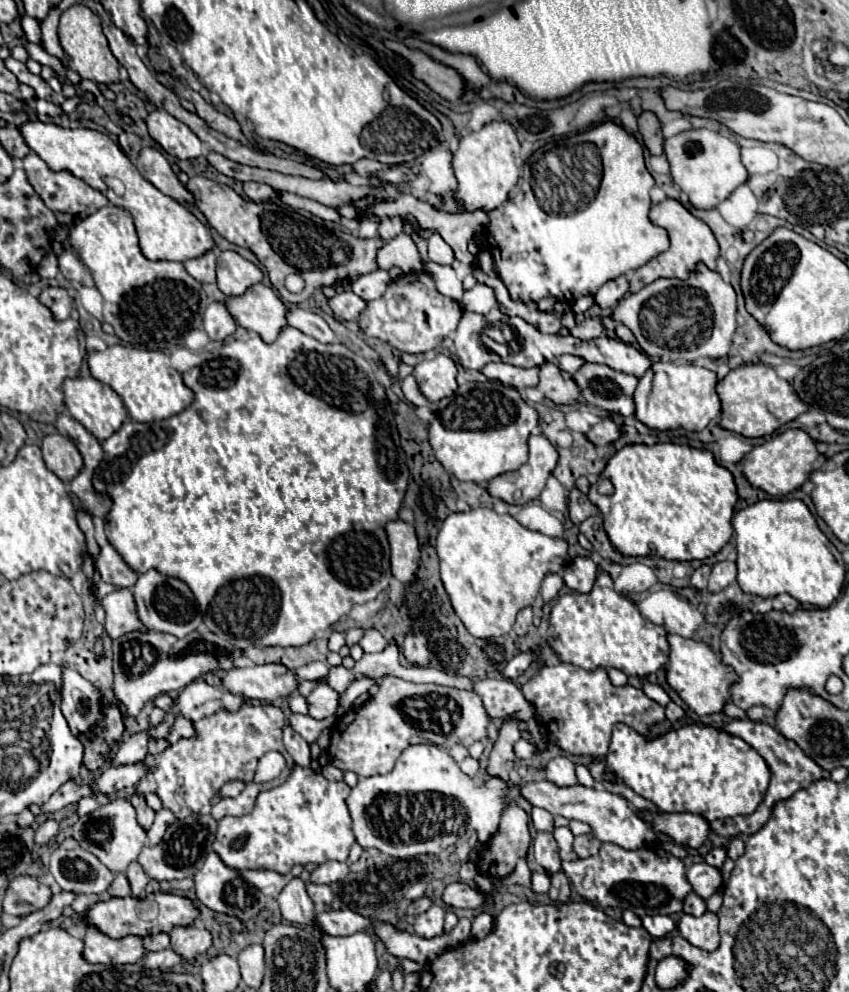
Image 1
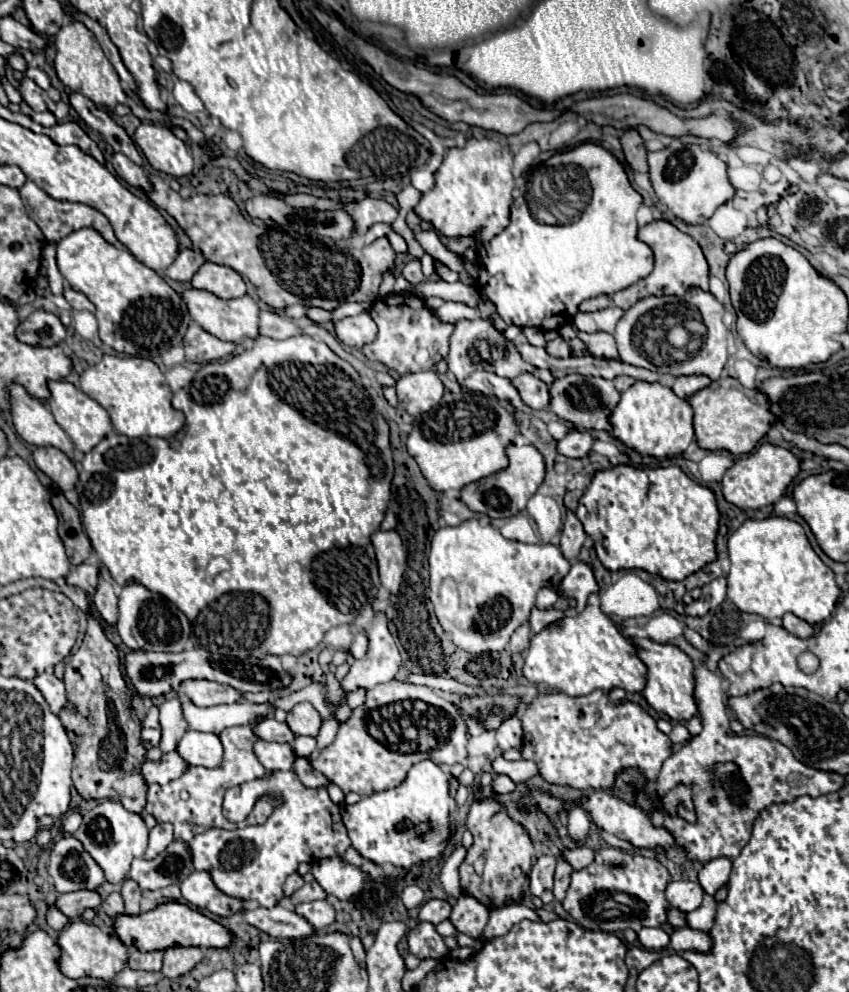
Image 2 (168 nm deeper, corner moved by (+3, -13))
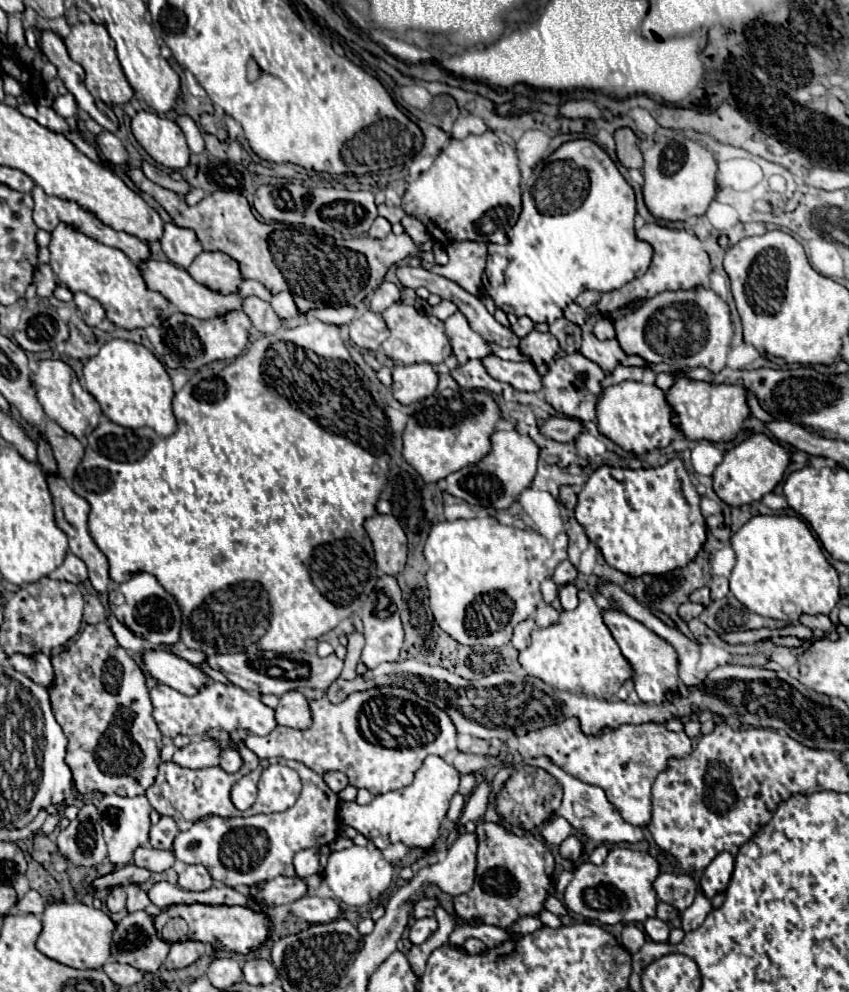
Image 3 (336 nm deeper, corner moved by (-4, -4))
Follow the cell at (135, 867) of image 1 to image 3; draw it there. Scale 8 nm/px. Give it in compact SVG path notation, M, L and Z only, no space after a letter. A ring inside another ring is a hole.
M127 885L125 891L127 891L127 911L129 913L141 911L141 909L145 909L151 903L147 893L139 885Z

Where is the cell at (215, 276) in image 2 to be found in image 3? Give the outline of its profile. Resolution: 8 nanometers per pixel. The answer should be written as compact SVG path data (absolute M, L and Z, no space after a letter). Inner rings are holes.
M201 253L187 267L187 273L201 285L231 295L237 291L241 279L239 265L225 253Z

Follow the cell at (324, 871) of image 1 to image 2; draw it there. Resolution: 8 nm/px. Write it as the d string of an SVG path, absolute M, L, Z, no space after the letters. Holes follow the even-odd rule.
M312 882L312 884L304 884L300 890L294 892L292 904L310 902L310 900L324 900L324 898L326 898L326 892L322 892L322 888L318 888L318 882Z

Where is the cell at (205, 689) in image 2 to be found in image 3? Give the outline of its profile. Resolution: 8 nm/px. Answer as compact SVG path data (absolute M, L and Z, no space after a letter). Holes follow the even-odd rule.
M147 649L141 653L145 671L159 683L177 689L183 695L195 695L205 683L207 675L189 661L161 649Z

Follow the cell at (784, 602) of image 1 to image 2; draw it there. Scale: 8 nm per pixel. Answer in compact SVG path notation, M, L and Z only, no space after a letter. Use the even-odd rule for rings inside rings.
M794 614L782 616L782 626L784 626L788 632L792 632L792 634L796 634L796 636L800 636L800 638L808 638L808 636L814 634L814 628L812 628L810 624L806 624L804 620L796 618Z

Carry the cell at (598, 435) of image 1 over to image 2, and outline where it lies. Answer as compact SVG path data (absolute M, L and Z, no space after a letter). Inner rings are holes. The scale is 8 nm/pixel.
M572 430L566 438L562 438L558 442L558 452L568 456L568 458L586 458L588 454L592 454L592 446L594 446L594 436L590 432L580 432L580 430Z

